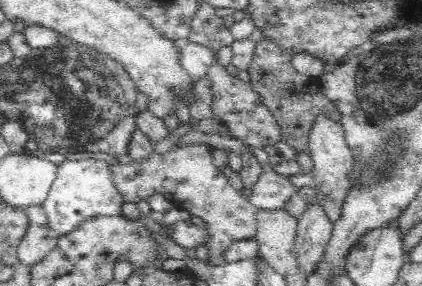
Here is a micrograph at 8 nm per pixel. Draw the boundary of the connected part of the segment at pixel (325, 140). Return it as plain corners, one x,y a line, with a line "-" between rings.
320,114
312,124
308,145
310,146
311,160
314,163
314,169
312,169
314,183
326,196
326,201
322,205
327,217
335,223
340,218
341,208
345,203
343,200
350,192
349,172
352,172
354,160
351,149
345,140
343,125
335,122
332,118
327,118
325,114

